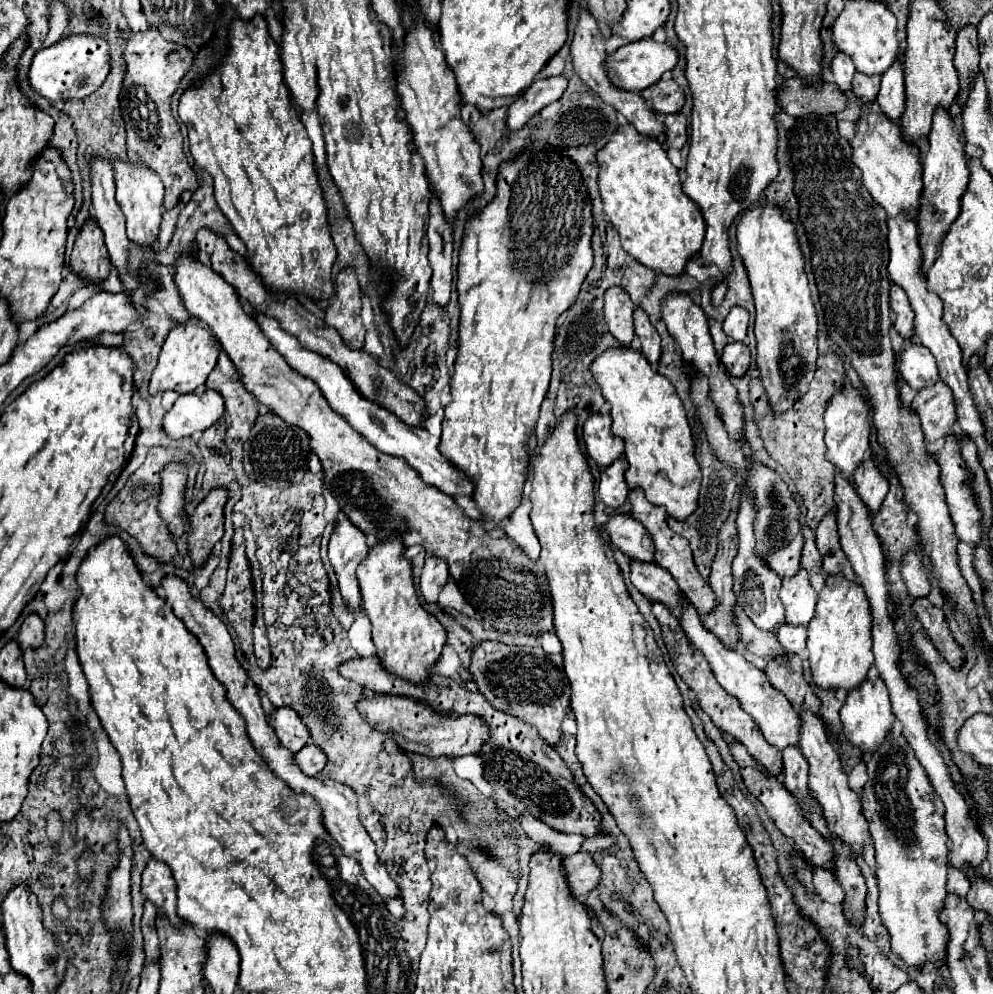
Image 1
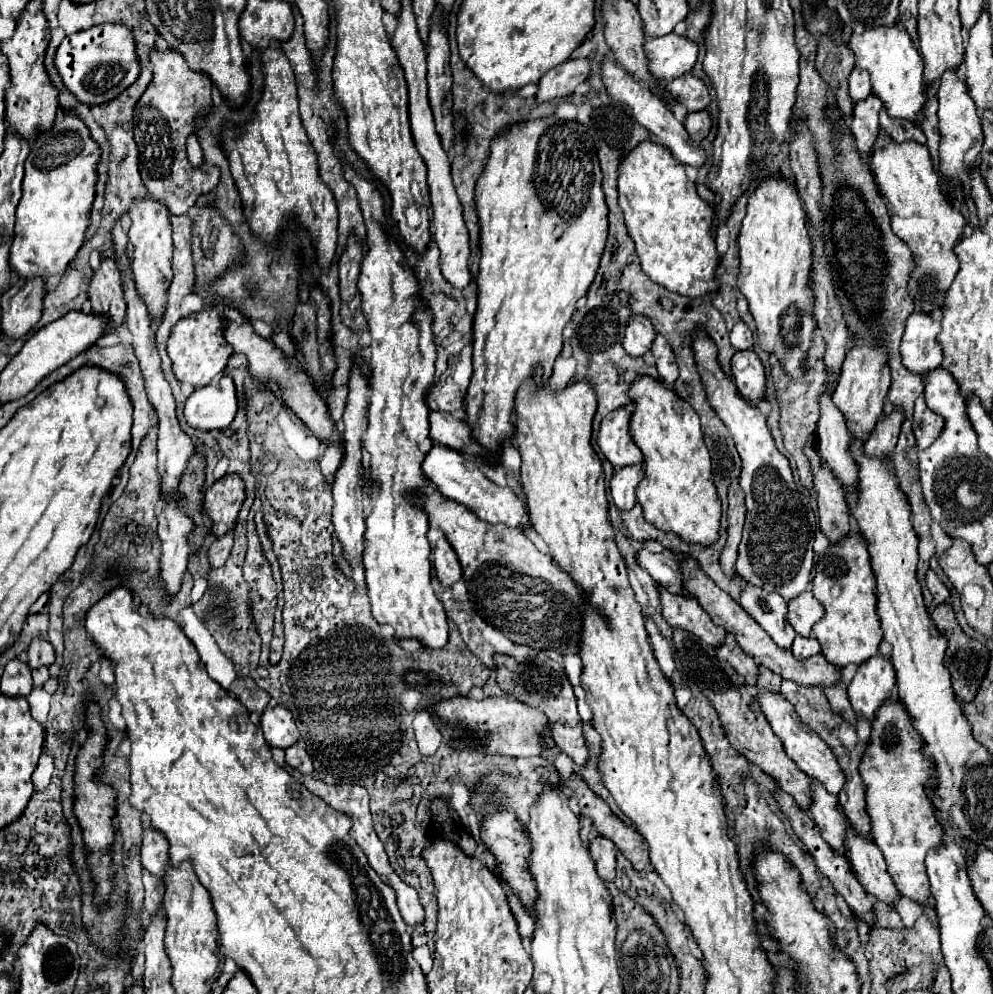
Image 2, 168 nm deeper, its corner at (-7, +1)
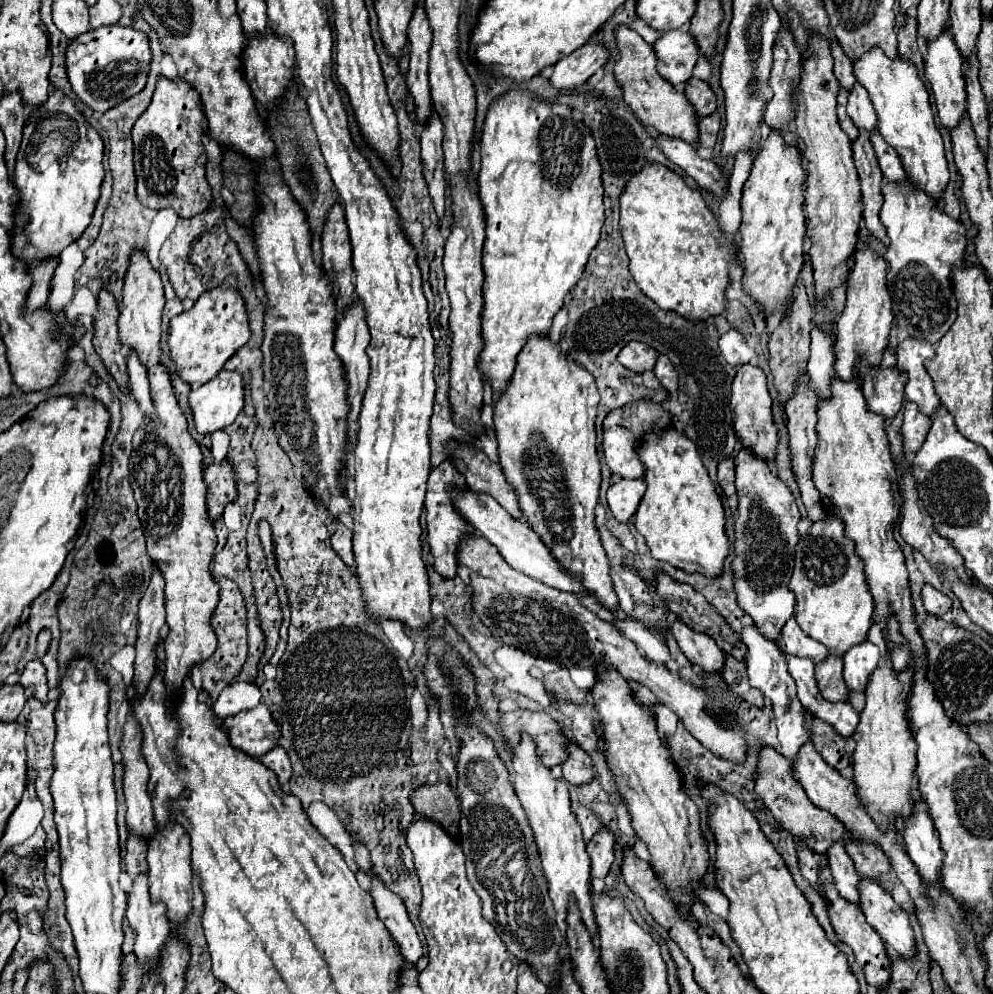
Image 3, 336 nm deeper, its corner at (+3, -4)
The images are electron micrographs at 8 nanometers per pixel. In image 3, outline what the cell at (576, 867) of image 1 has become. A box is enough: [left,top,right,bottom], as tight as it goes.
[587,830,617,880]

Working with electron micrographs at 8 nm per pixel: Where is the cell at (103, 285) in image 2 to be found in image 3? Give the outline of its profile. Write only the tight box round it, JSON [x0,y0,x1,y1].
[93,292,129,394]

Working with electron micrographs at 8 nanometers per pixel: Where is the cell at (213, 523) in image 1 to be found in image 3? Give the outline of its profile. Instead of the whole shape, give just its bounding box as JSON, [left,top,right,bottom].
[205,460,237,520]

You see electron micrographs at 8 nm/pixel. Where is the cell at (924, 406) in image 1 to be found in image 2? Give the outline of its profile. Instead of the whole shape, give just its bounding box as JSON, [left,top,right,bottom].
[913,397,945,449]

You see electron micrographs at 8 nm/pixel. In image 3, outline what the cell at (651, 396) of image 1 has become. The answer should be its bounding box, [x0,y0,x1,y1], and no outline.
[635,428,729,578]

